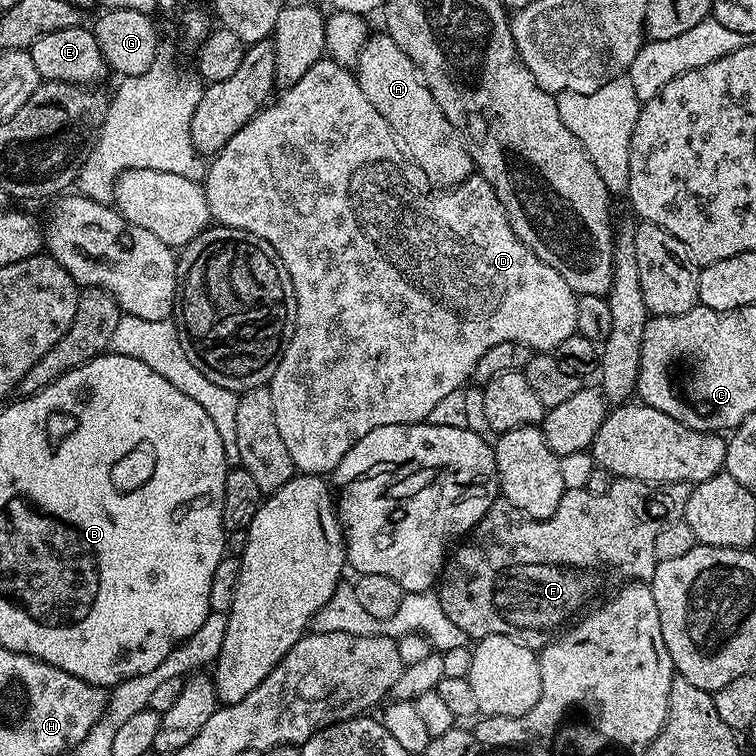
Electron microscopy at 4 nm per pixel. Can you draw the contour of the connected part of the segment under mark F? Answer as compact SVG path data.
M625 476L613 479L612 485L604 494L592 494L586 488L567 489L562 502L558 502L558 510L554 510L554 514L545 520L531 520L530 517L518 511L509 500L497 498L490 506L490 510L486 510L484 517L472 527L472 531L468 533L463 543L449 555L444 565L443 573L438 581L438 595L442 602L442 610L446 610L446 618L450 618L450 622L454 622L454 626L458 626L458 630L462 630L465 637L471 638L473 641L481 640L487 636L509 636L515 640L523 641L533 649L545 648L556 639L558 634L565 631L569 622L575 621L589 607L587 604L595 596L601 595L600 597L603 597L605 595L603 592L607 588L613 587L612 589L615 589L617 586L633 582L651 581L658 563L654 542L658 538L658 533L661 532L662 526L681 519L685 499L686 492L683 487L647 484L644 480L635 480Z

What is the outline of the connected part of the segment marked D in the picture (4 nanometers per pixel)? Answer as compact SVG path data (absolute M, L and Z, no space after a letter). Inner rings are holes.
M331 58L319 60L310 66L310 70L306 70L304 77L294 82L294 86L283 89L279 95L261 108L254 118L250 118L250 122L246 122L246 126L242 126L242 130L238 130L238 134L226 142L221 152L211 157L202 187L206 194L209 217L219 227L246 230L270 242L278 258L282 258L282 266L286 266L290 274L296 295L296 325L278 362L278 370L274 370L270 381L274 398L274 422L297 473L327 477L335 473L346 450L350 450L354 442L366 438L370 430L378 430L378 426L427 421L434 406L446 394L463 389L472 380L472 371L478 358L482 358L490 346L498 346L498 342L509 340L527 344L536 352L551 353L558 342L566 342L566 338L577 335L577 293L573 292L566 278L554 270L554 266L546 266L546 262L542 262L542 258L534 255L520 241L518 234L514 234L506 210L502 202L498 202L498 194L490 182L473 174L454 188L434 190L423 170L408 159L408 153L392 133L386 118L382 118L382 114L374 110L370 98L362 94L362 86L356 81L351 67Z

